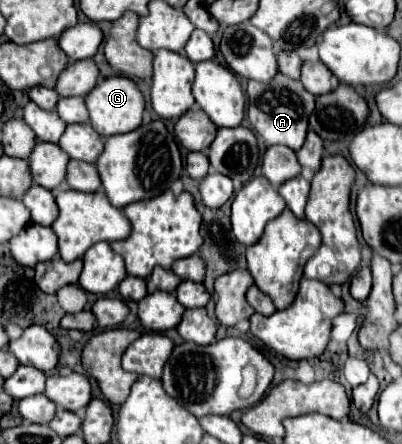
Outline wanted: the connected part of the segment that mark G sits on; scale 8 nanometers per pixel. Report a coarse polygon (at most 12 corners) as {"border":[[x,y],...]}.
{"border":[[129,77],[99,81],[85,97],[103,137],[139,127],[145,97]]}

